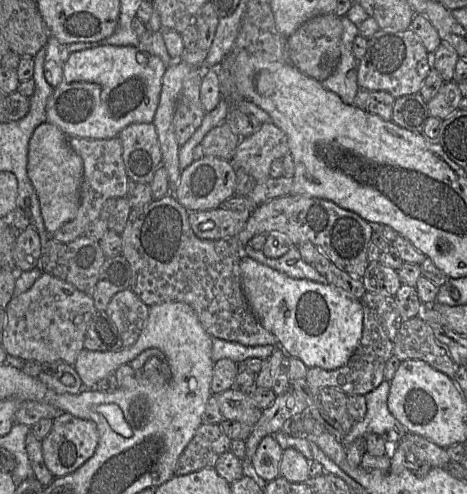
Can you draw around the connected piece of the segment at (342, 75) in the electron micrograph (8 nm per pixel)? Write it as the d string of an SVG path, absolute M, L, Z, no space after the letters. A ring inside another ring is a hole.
M345 15L341 17L343 26L341 58L334 73L321 82L322 86L336 93L345 104L354 105L359 89L357 69L359 60L353 53L353 42L359 35L358 27Z

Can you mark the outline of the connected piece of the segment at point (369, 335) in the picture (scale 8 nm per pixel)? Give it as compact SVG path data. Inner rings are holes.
M366 291L360 303L363 309L363 329L358 347L347 363L338 369L308 368L305 379L311 389L335 387L348 396L366 395L384 381L384 369L387 361L393 355L394 340L403 320L395 296L382 296Z

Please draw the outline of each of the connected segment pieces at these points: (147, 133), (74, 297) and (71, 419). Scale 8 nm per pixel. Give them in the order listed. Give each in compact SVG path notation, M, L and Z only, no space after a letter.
M131 123L123 128L118 138L122 143L122 157L130 180L148 183L163 165L162 151L153 123Z
M43 272L27 291L12 297L5 312L1 344L8 355L40 364L62 361L73 366L84 349L87 328L97 310L92 296Z
M62 413L41 443L45 465L55 478L73 473L89 460L99 435L95 422Z

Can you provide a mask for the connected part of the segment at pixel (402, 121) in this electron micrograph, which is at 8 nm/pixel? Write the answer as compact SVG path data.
M419 92L398 97L394 101L392 121L402 128L422 133L429 116L427 103Z

